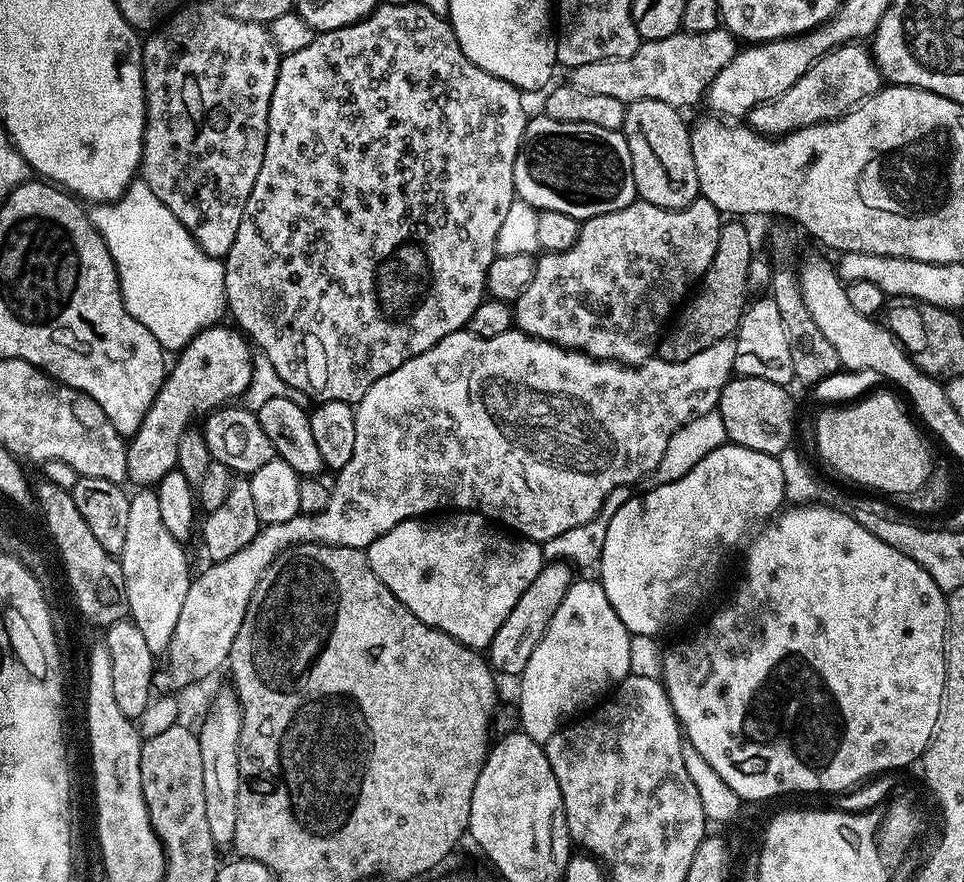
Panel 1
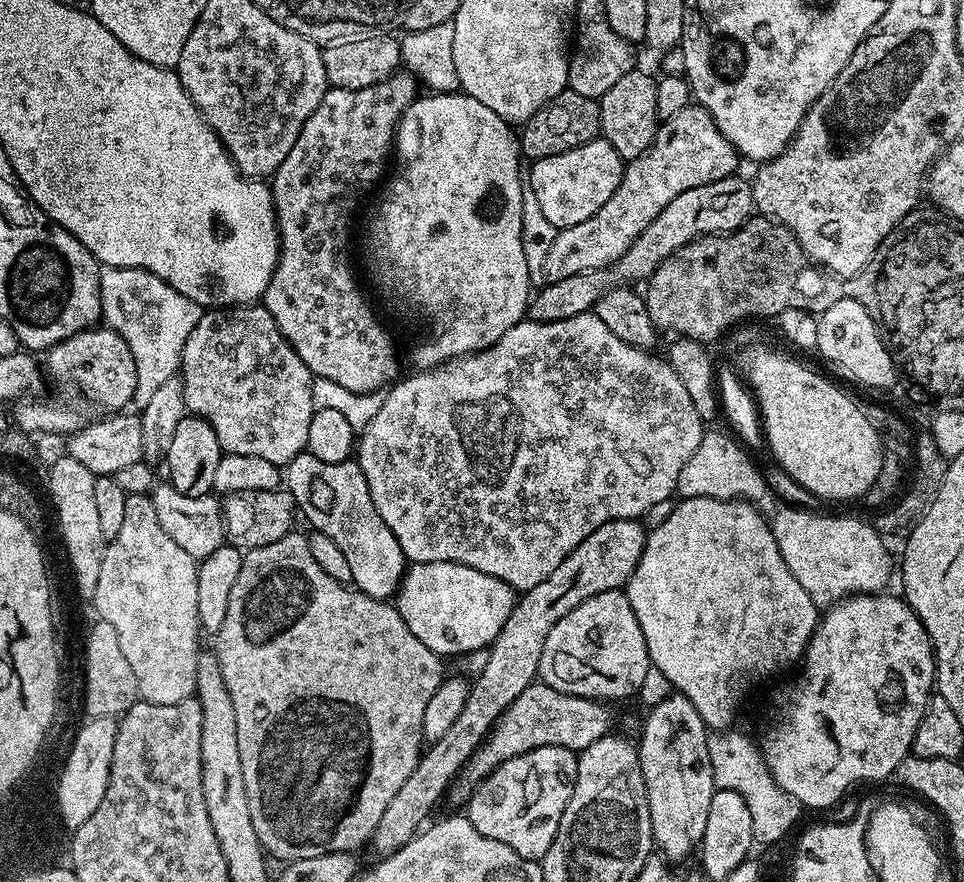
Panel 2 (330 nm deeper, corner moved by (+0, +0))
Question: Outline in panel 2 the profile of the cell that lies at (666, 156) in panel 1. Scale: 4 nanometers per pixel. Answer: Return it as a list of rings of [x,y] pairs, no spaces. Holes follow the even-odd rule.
[[[640,71],[626,74],[626,78],[622,78],[611,90],[606,90],[606,94],[602,94],[598,101],[603,139],[614,146],[616,153],[625,162],[638,158],[653,144],[656,130],[662,123],[656,101],[657,81]]]

